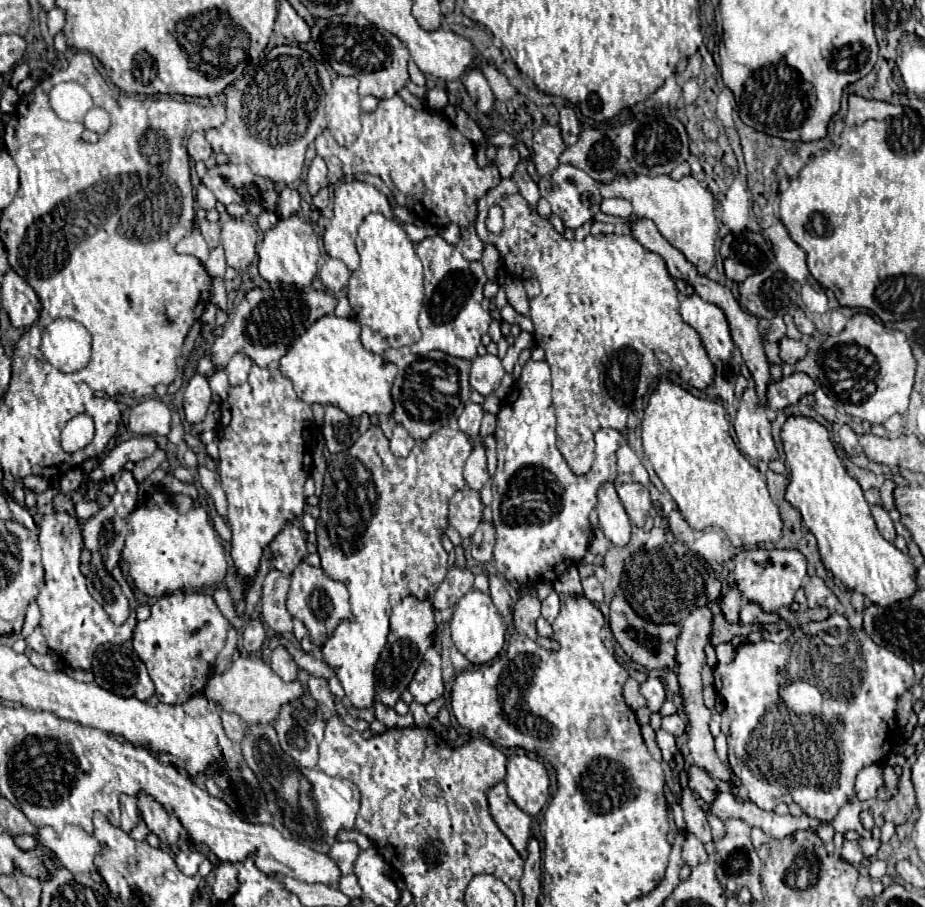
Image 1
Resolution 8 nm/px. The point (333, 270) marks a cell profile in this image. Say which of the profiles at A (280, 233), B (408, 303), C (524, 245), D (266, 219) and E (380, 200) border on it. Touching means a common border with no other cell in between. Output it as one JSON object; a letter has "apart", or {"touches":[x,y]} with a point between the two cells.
{"A":{"touches":[318,266]},"B":{"touches":[348,281]},"C":"apart","D":"apart","E":{"touches":[340,260]}}

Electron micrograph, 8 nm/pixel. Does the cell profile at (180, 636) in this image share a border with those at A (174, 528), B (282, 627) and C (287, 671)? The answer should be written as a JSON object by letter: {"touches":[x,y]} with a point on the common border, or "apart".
{"A":{"touches":[178,591]},"B":"apart","C":"apart"}

